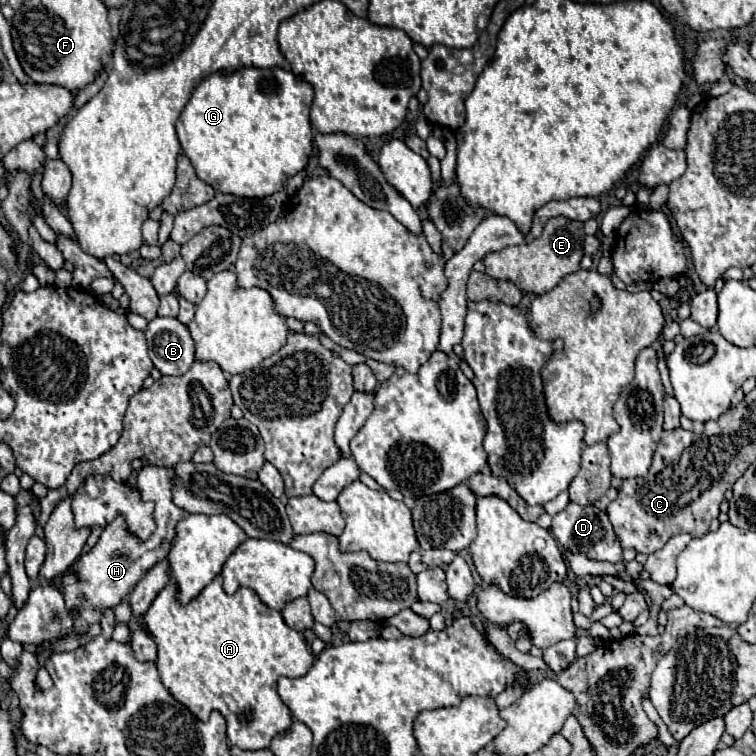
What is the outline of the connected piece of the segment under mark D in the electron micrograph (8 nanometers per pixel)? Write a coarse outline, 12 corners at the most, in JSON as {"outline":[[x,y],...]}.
{"outline":[[568,503],[550,531],[572,553],[622,561],[606,511]]}

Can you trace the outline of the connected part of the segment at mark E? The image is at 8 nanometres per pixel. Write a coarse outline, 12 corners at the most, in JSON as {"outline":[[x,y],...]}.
{"outline":[[546,221],[538,239],[484,257],[486,273],[542,295],[580,269],[584,227]]}

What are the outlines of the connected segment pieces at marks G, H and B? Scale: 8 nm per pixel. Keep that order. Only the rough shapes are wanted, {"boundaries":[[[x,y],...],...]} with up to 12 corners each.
{"boundaries":[[[216,71],[176,121],[216,191],[268,197],[308,165],[312,85]],[[144,465],[154,503],[146,541],[118,515],[60,577],[72,633],[84,635],[166,557],[184,511],[172,467]],[[178,319],[146,327],[152,363],[162,375],[184,375],[194,339]]]}

